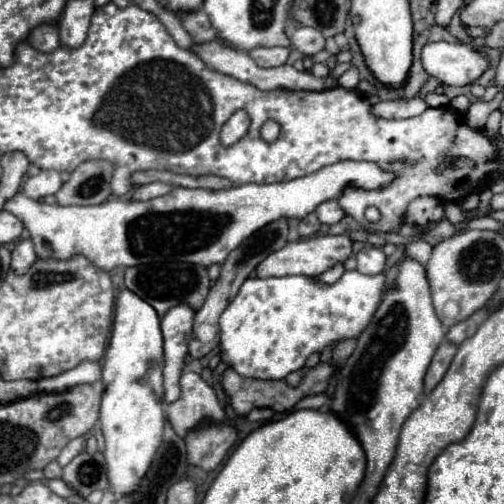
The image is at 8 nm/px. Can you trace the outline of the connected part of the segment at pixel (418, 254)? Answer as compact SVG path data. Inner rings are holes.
M414 239L408 247L406 247L406 251L404 251L404 255L408 255L408 257L414 257L416 261L420 261L420 263L428 263L428 259L430 259L430 255L432 255L432 245L428 243L428 241L424 241L424 239Z

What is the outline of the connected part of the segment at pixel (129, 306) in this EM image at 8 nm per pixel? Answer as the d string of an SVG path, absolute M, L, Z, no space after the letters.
M124 287L116 301L114 329L102 367L102 407L100 427L106 439L106 467L112 491L130 493L146 475L152 457L162 441L164 429L164 337L160 329L160 315L156 309Z

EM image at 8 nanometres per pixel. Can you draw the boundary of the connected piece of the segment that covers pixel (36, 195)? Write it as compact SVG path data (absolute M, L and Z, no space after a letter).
M40 171L34 177L24 181L22 193L30 199L40 199L46 195L54 195L62 187L62 177L58 171Z

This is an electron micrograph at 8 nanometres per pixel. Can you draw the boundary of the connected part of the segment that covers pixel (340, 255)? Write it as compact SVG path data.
M322 235L322 237L310 237L304 241L294 241L286 243L280 251L270 253L258 269L258 277L284 277L284 275L306 275L306 277L316 277L336 263L344 263L352 255L352 241L346 235Z

